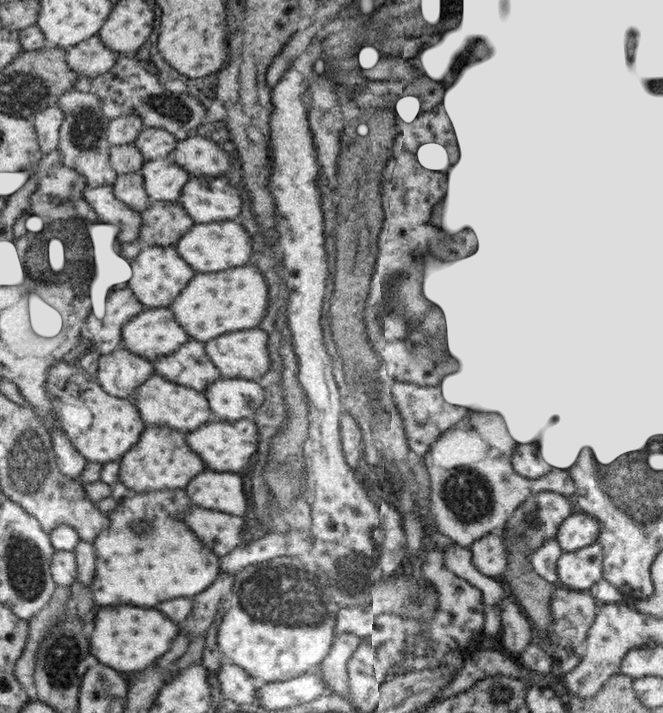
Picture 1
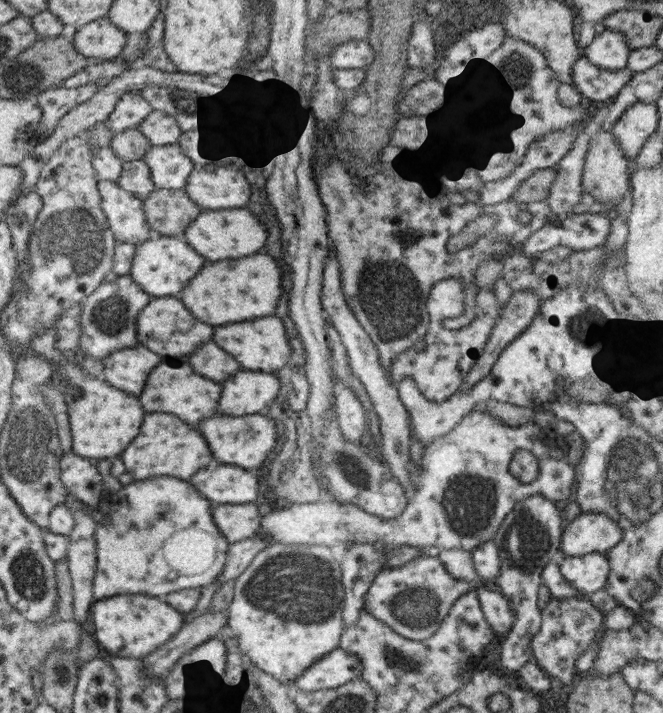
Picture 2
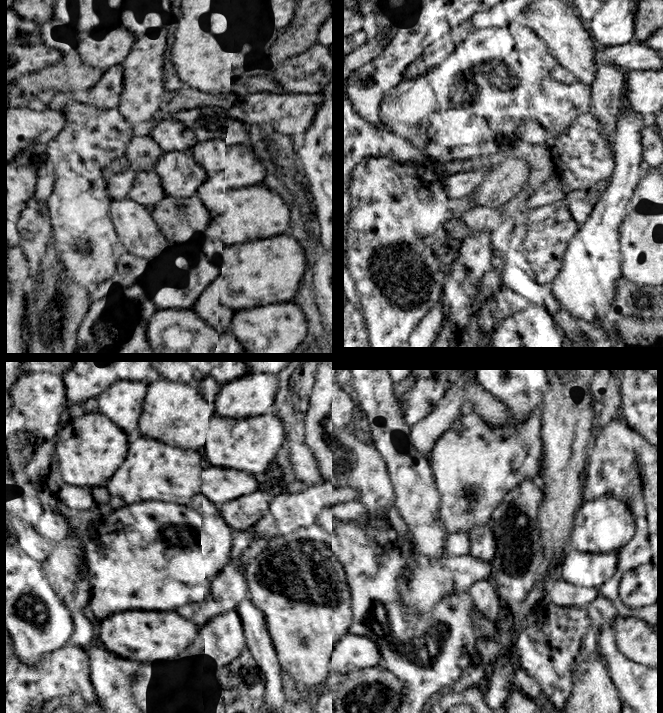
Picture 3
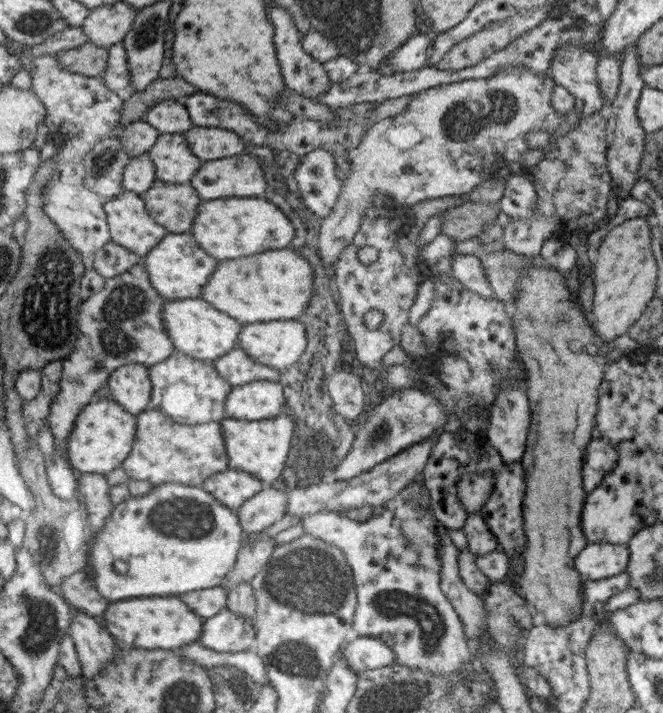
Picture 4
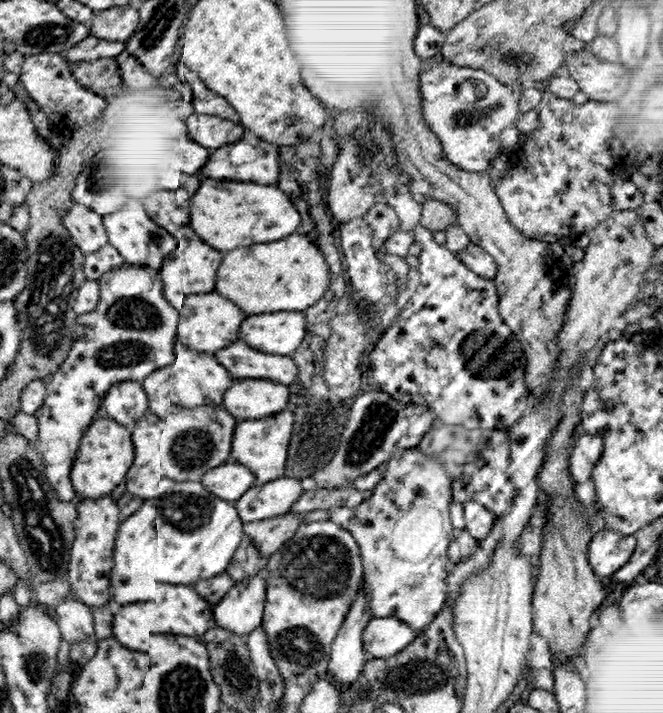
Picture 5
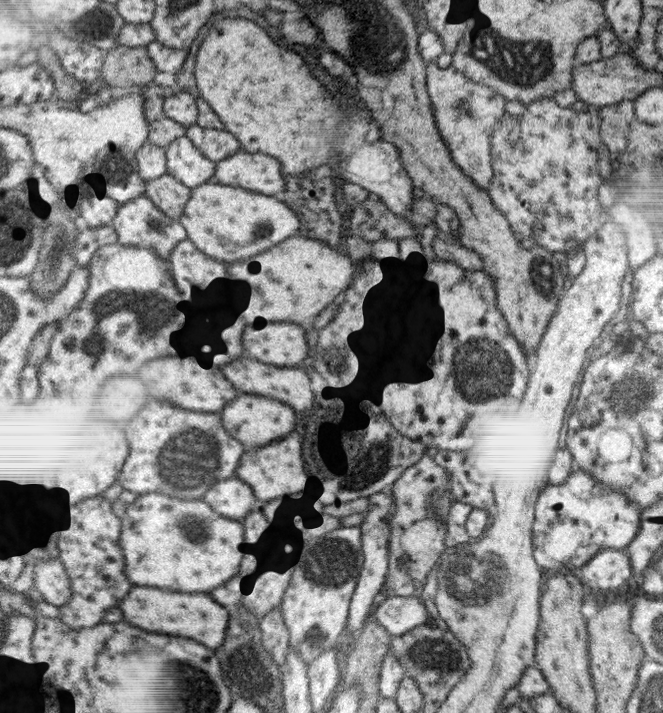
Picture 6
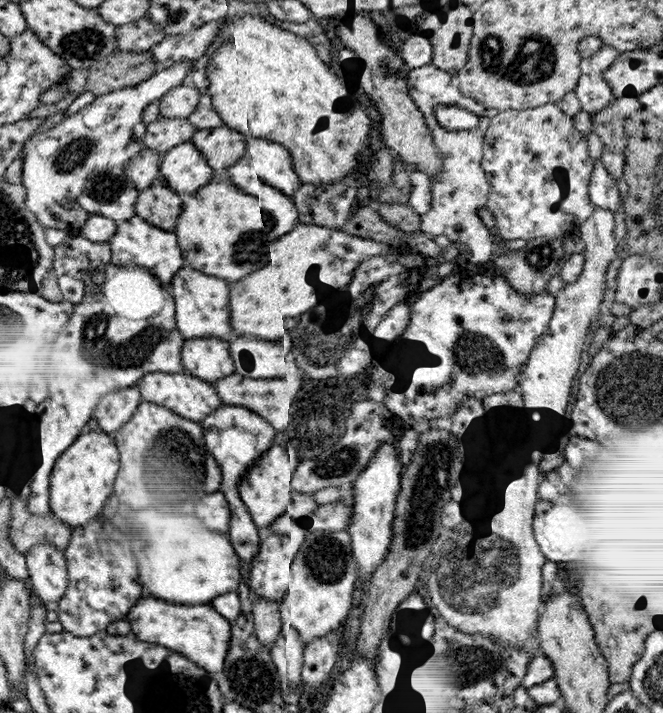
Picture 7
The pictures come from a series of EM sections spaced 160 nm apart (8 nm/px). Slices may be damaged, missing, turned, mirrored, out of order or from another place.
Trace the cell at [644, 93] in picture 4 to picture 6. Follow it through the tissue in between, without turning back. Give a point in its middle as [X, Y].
[652, 108]

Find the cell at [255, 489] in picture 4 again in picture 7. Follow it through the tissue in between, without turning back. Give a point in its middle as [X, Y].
[214, 511]

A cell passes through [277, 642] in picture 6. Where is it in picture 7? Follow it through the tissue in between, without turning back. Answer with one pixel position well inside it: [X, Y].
[267, 613]

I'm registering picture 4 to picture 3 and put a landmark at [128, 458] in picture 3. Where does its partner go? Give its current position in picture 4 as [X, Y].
[141, 435]

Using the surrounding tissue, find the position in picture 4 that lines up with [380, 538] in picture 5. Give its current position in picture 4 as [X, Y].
[380, 548]

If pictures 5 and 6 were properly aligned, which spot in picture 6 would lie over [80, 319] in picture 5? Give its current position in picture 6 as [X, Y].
[76, 304]

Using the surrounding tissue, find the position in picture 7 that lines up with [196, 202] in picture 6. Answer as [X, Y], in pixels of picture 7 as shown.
[193, 215]

